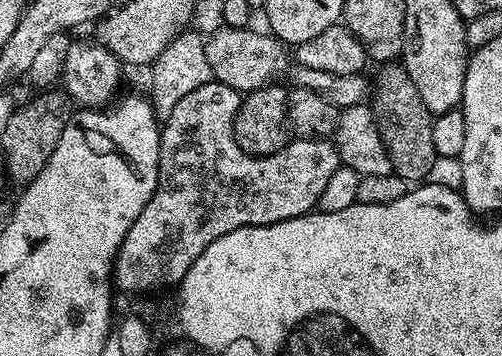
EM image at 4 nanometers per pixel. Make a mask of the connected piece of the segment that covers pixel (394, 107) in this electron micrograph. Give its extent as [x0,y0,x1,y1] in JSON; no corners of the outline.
[371,62,437,182]

